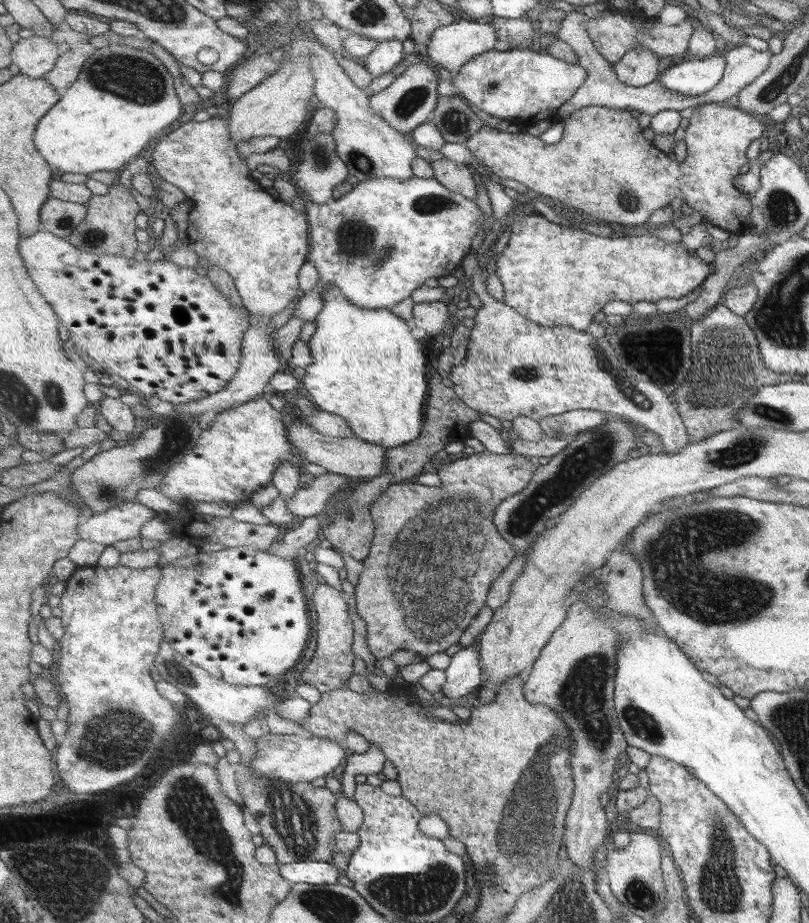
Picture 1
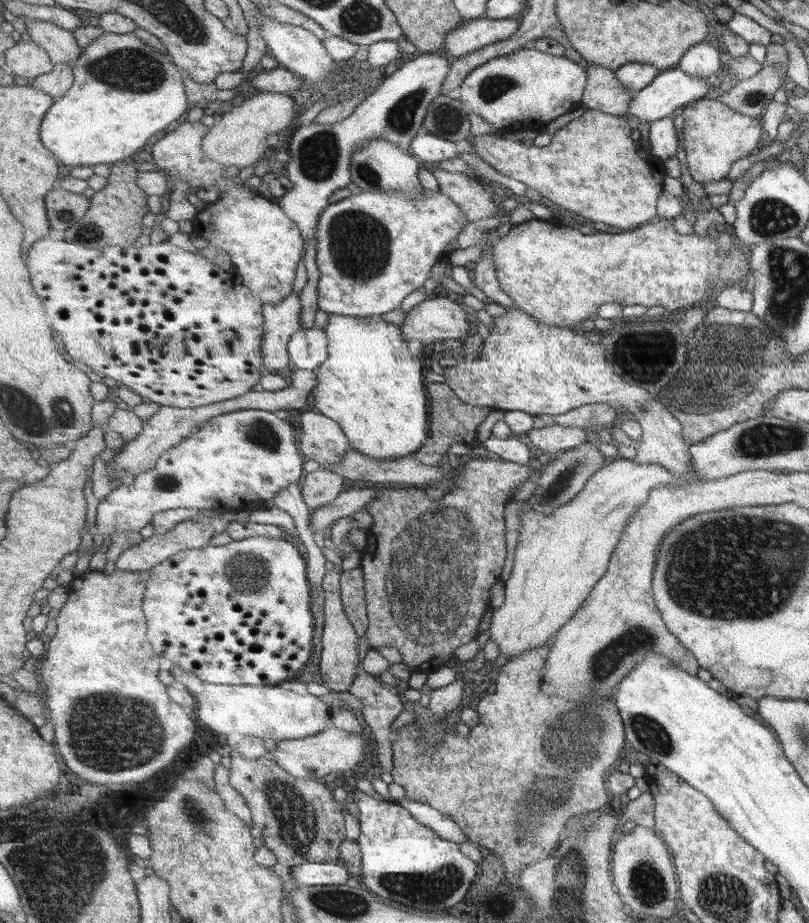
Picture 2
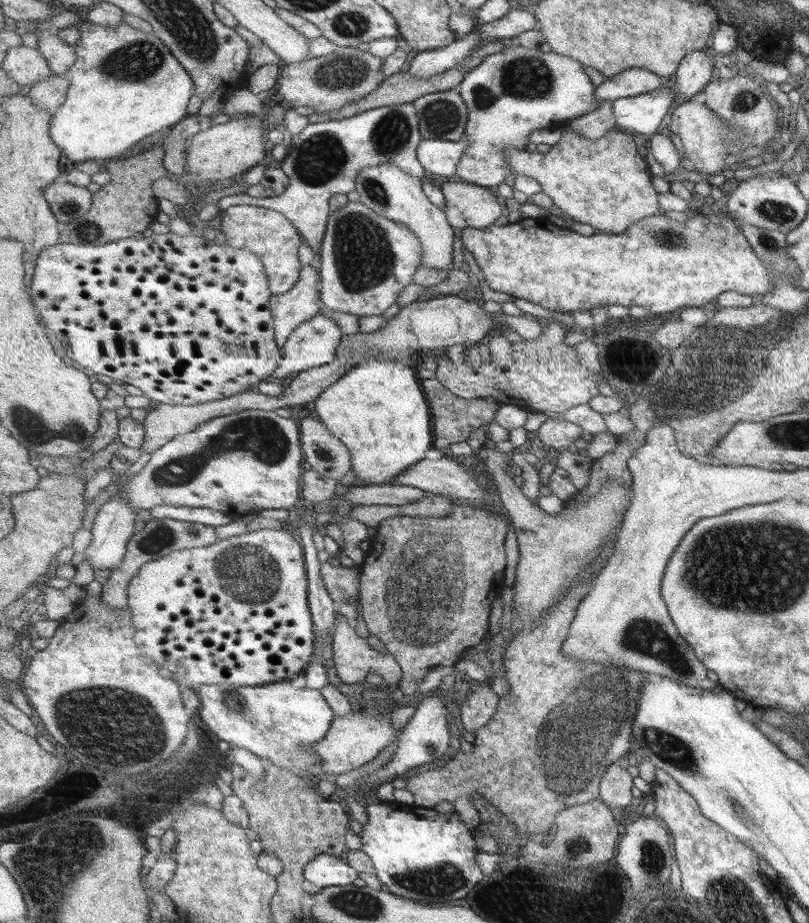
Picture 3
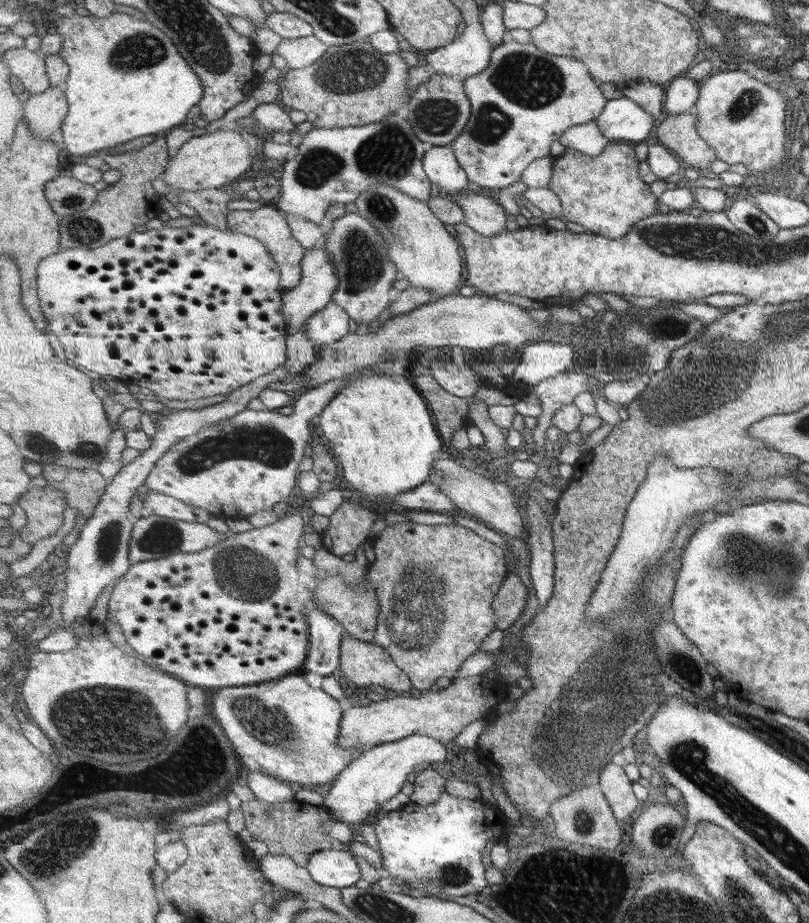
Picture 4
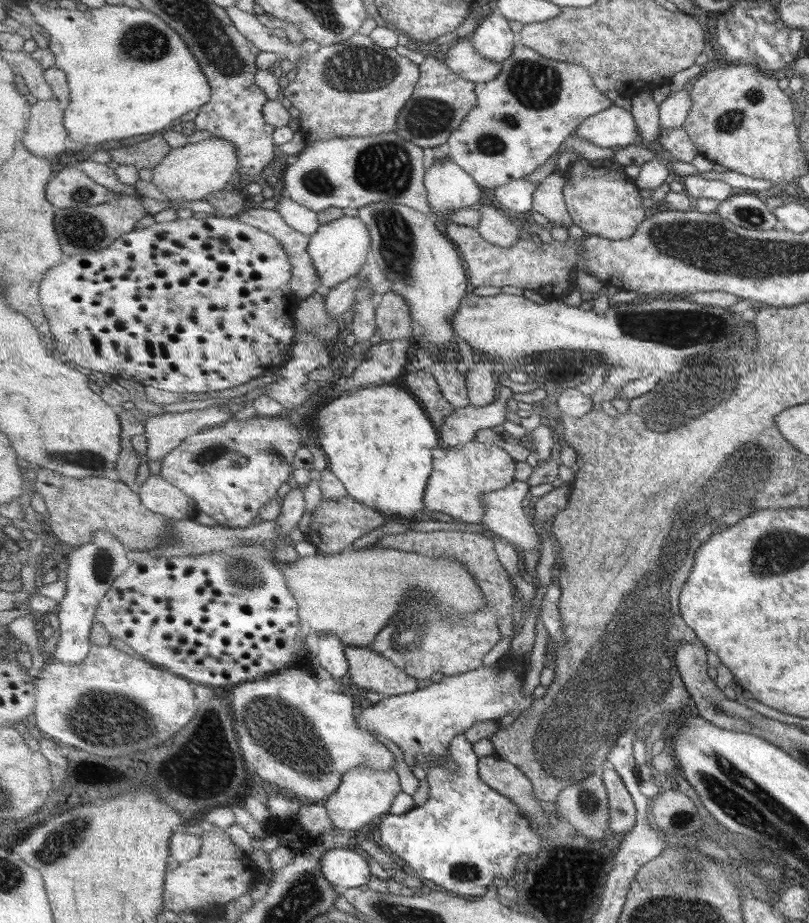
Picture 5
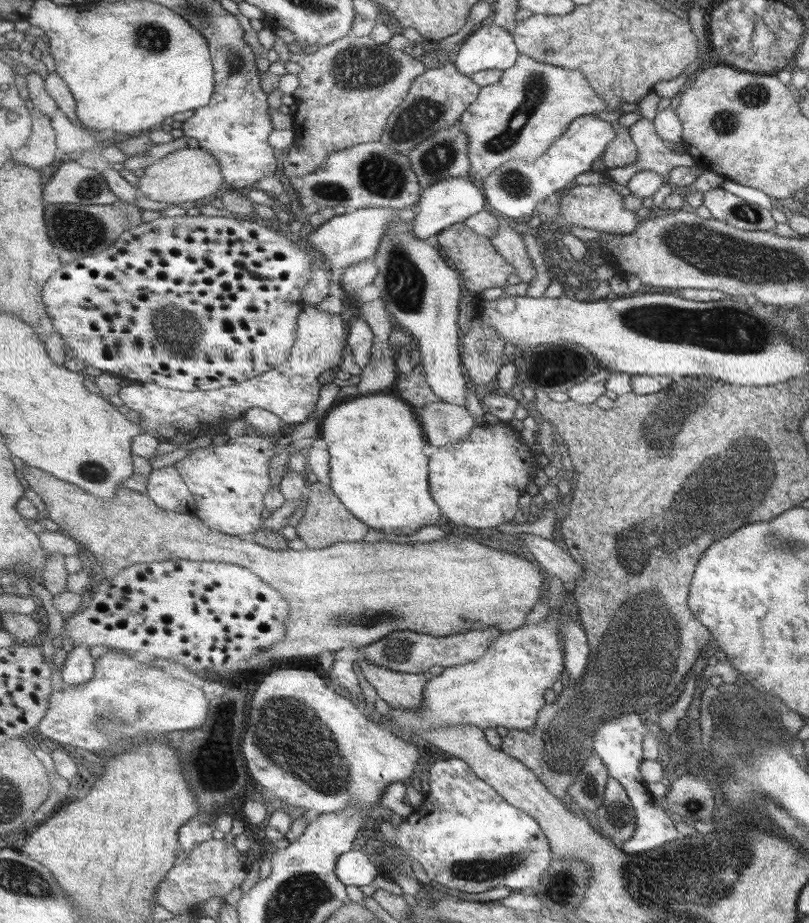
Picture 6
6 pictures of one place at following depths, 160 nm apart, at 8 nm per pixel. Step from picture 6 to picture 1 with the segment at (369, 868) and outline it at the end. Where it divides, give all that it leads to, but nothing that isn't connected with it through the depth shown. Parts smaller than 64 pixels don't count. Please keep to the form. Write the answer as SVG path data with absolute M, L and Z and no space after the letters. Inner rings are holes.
M294 862L275 867L293 886L299 883L334 885L339 882L340 868L332 862Z

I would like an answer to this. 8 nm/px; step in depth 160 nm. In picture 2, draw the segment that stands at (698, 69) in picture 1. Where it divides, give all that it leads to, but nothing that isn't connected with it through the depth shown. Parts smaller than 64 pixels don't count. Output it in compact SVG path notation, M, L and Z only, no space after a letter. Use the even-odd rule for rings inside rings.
M675 66L659 73L647 88L637 92L629 115L651 125L655 120L671 117L677 108L703 99L707 90L707 77L691 76Z

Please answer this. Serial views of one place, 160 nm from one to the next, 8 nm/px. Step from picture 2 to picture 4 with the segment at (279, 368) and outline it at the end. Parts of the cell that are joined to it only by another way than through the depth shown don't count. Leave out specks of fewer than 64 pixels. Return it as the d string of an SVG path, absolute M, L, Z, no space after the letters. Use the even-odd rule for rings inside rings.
M325 244L317 249L306 251L302 260L303 280L297 288L284 291L283 297L283 314L286 322L286 332L288 335L295 336L306 322L318 312L321 312L327 305L333 304L334 292L339 286L339 275L334 267L329 253L325 251Z

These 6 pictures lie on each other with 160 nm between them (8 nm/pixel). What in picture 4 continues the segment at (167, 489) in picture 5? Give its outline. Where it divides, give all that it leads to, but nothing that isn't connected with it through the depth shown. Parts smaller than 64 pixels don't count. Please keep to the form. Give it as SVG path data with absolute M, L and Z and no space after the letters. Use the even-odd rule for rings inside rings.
M154 490L148 491L143 501L143 508L146 514L164 516L165 518L174 518L183 522L199 522L207 524L214 515L204 508L185 504L174 497L161 494Z

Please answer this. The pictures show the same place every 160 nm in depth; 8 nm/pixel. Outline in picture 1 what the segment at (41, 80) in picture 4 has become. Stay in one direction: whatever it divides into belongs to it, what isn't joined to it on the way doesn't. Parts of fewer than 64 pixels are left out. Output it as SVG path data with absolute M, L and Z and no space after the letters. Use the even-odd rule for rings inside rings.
M33 35L20 39L14 45L12 59L21 73L43 79L55 68L62 53L62 47L49 37Z

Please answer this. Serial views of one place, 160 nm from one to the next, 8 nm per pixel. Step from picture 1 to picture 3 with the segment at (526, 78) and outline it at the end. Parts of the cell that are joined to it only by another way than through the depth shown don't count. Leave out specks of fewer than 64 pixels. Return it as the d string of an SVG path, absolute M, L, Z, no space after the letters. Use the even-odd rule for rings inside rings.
M523 46L506 47L503 52L488 56L483 64L472 70L459 86L458 93L467 103L470 119L466 128L466 136L471 140L470 148L461 157L458 164L457 179L482 187L499 186L509 176L515 174L504 157L507 147L525 148L529 134L541 128L553 130L564 129L569 122L584 117L594 111L603 100L595 98L595 84L585 72L582 62L555 51L541 52Z

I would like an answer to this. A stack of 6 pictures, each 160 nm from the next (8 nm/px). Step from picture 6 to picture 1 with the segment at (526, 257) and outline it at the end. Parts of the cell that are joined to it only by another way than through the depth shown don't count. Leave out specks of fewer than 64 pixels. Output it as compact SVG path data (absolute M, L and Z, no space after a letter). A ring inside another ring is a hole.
M451 159L436 160L432 163L435 178L440 180L451 191L463 193L463 196L475 200L477 186L469 166Z

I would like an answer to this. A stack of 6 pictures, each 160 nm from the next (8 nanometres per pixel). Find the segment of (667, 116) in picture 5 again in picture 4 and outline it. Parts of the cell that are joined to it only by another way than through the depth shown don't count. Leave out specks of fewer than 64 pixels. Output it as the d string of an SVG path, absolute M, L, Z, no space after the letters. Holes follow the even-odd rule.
M681 75L671 82L664 100L665 115L694 111L700 97L700 85L701 81L693 80L686 75Z

